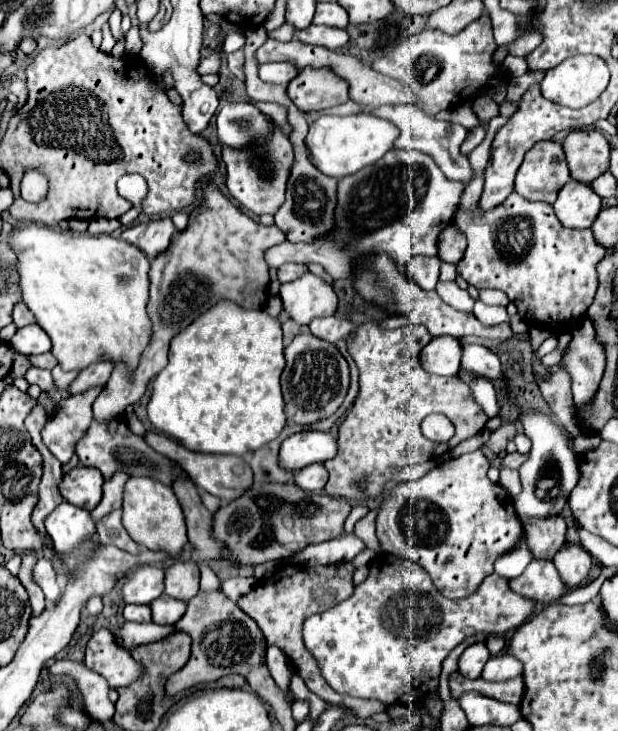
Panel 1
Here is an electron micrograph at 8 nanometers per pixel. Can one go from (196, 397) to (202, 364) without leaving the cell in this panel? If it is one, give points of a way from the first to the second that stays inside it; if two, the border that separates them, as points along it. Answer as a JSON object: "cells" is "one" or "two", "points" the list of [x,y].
{"cells":"one","points":[[202,375]]}

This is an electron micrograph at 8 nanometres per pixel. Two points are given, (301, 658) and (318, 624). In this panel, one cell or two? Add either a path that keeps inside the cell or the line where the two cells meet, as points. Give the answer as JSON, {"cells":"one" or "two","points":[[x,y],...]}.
{"cells":"two","points":[[331,609],[310,616],[304,622],[303,625],[302,633],[304,644],[306,645],[308,652],[312,654],[313,659],[316,659],[319,668]]}

